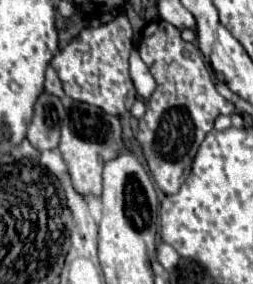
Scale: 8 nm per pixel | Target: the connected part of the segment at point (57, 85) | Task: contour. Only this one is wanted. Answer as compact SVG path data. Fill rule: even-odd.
M49 67L47 73L45 73L45 91L51 93L51 95L55 95L55 97L59 97L59 99L65 95L63 87L61 87L61 81L59 81L57 73L53 71L53 67Z

